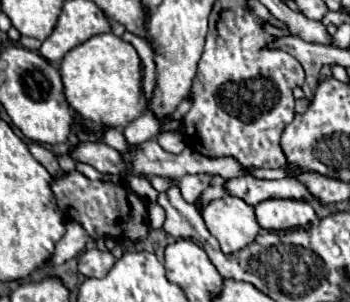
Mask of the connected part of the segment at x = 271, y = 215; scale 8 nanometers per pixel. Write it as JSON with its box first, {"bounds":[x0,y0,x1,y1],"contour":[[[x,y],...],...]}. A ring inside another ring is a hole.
{"bounds":[255,199,317,231],"contour":[[[267,199],[255,207],[255,215],[263,229],[275,231],[317,223],[311,203],[303,199]]]}

